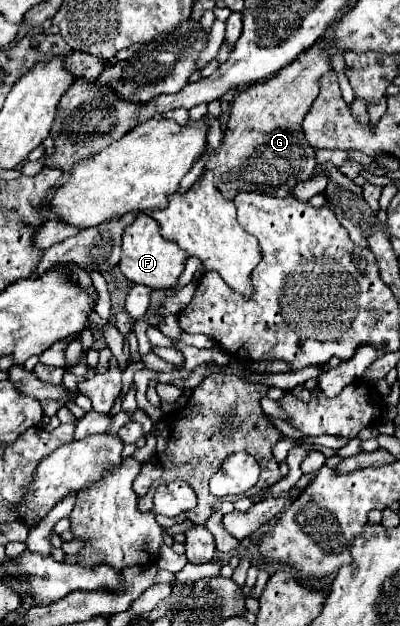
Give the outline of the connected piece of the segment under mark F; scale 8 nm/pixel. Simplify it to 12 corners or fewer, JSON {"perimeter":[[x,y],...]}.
{"perimeter":[[137,216],[119,268],[135,284],[173,288],[187,252]]}

